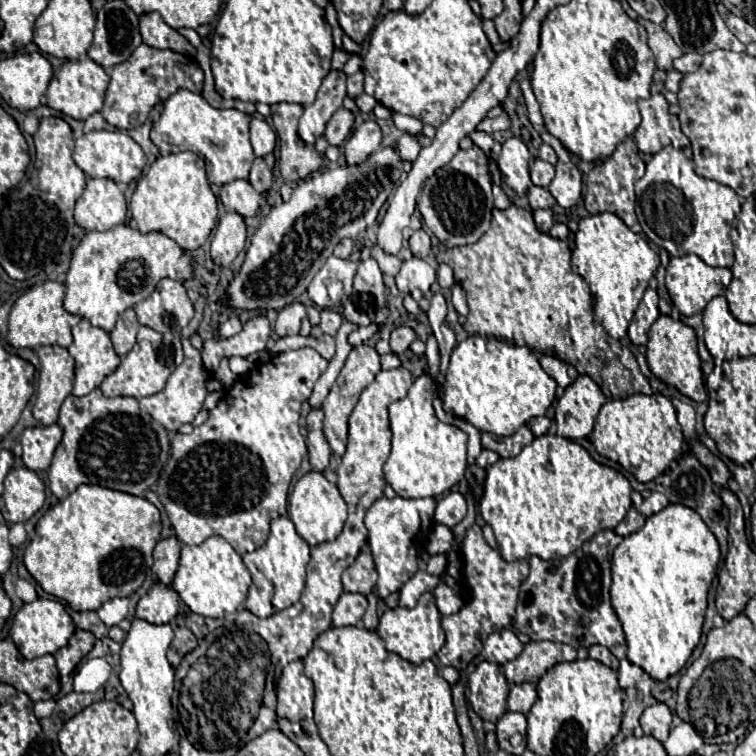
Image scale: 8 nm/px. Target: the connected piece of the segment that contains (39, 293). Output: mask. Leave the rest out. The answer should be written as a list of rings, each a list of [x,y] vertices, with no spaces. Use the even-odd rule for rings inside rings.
[[[46,280],[44,284],[32,286],[24,292],[12,306],[10,320],[8,320],[8,342],[14,348],[36,348],[46,344],[58,344],[68,348],[72,344],[72,326],[80,322],[80,316],[74,316],[64,310],[64,292],[66,286],[62,282]]]

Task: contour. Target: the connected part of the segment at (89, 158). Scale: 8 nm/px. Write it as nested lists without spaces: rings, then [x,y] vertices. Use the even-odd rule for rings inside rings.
[[[92,130],[76,138],[76,148],[74,148],[74,162],[92,178],[110,178],[114,182],[132,182],[140,178],[144,166],[146,166],[146,156],[140,144],[136,144],[126,132],[122,130]]]

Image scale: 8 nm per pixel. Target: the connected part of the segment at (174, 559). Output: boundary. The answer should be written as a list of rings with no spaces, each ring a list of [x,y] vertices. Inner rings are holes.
[[[176,536],[160,540],[154,548],[154,566],[152,566],[156,580],[168,586],[176,574],[178,560],[180,560],[180,542],[176,540]]]

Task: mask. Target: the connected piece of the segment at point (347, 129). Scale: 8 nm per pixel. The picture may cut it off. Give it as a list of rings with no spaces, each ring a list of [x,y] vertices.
[[[346,108],[336,110],[336,114],[332,114],[332,118],[328,120],[324,132],[328,144],[340,146],[346,140],[346,136],[352,132],[352,126],[354,126],[354,114]]]

